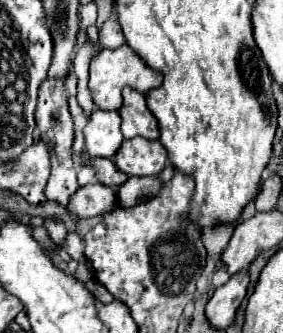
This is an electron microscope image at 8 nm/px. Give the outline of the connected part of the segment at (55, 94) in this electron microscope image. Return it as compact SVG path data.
M46 78L40 84L38 106L36 106L36 124L40 130L40 138L44 142L50 142L50 150L52 150L52 174L48 178L48 184L46 184L46 198L54 200L66 208L70 196L78 190L78 182L76 182L76 168L72 162L74 124L72 124L72 116L68 110L68 98L64 92L64 80L62 78Z

